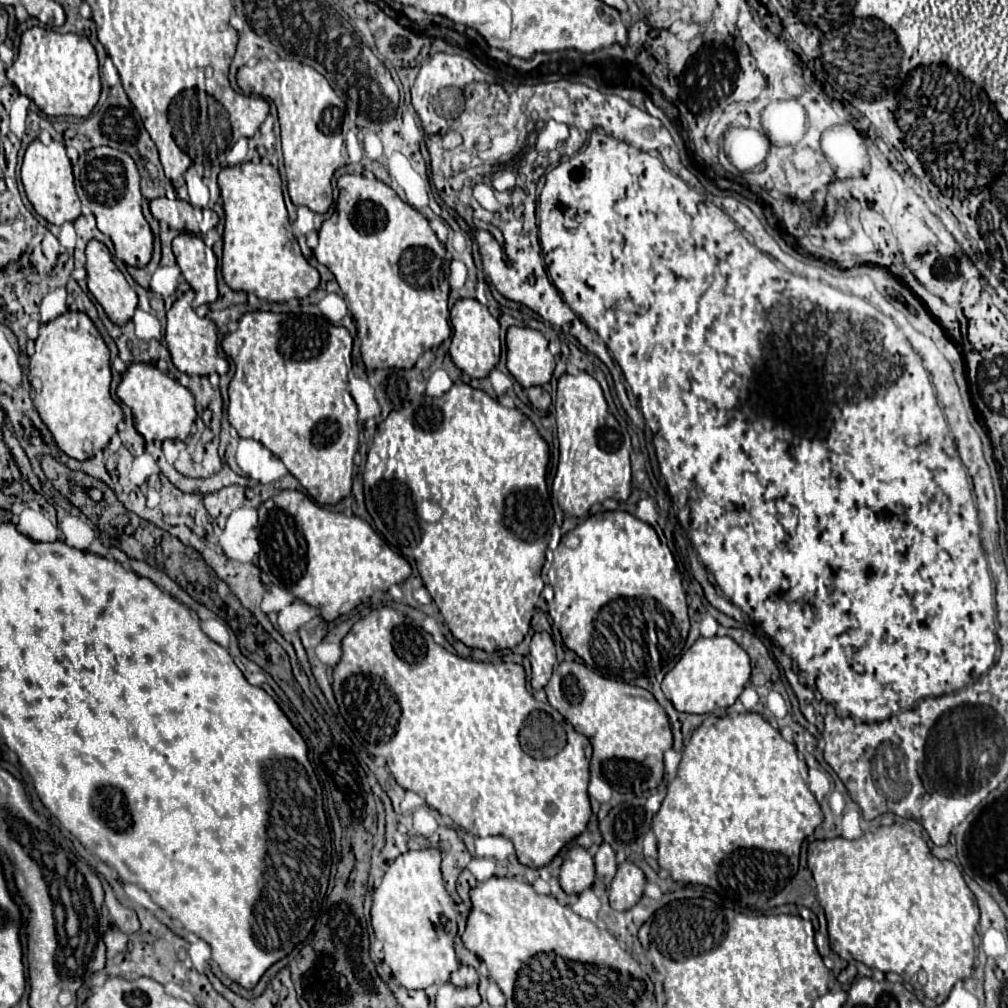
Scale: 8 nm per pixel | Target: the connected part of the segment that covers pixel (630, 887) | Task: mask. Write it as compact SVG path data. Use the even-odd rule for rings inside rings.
M625 860L623 864L619 864L617 874L609 888L611 908L615 908L615 910L633 908L639 902L639 898L643 896L645 882L647 880L645 880L643 870L639 870L633 862Z

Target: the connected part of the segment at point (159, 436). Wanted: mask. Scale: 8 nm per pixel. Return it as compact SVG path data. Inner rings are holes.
M131 362L117 386L117 396L123 404L127 404L133 412L135 428L143 434L145 440L185 440L191 432L191 424L197 418L195 402L191 392L181 386L177 380L171 380L165 372L161 372L155 364L149 362Z

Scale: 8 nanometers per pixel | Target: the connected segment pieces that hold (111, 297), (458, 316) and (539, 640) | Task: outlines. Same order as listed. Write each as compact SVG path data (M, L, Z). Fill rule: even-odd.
M99 240L87 244L87 286L93 298L103 306L109 320L123 326L137 308L137 294L127 284L121 270L113 264L109 248Z
M459 300L451 308L451 326L453 326L453 338L451 338L451 360L457 368L467 372L471 378L485 378L499 362L499 322L489 314L487 306L479 304L477 300Z
M547 632L533 634L528 658L531 663L531 668L533 668L530 685L535 690L541 690L549 682L551 672L553 672L553 666L557 664L555 644L553 644L553 640L551 640L551 636Z

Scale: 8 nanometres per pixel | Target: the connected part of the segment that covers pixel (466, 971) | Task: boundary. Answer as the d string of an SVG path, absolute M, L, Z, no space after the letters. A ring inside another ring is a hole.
M462 964L455 972L451 974L450 981L457 987L465 987L477 983L479 975L477 971L468 965Z

